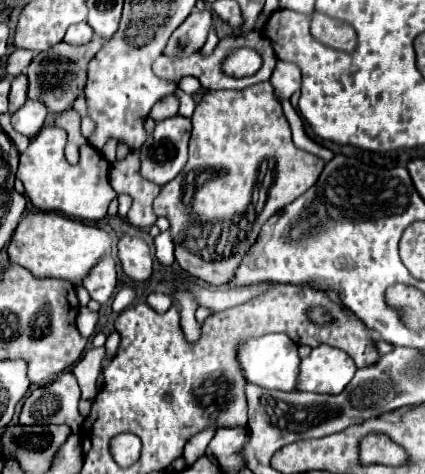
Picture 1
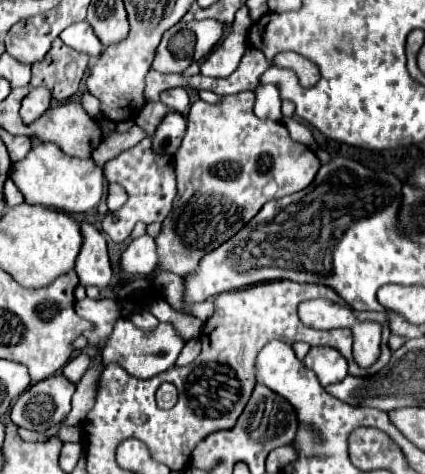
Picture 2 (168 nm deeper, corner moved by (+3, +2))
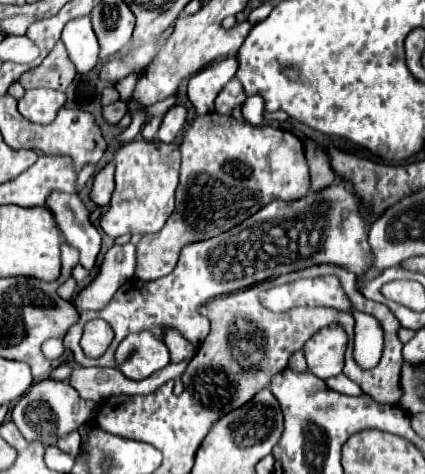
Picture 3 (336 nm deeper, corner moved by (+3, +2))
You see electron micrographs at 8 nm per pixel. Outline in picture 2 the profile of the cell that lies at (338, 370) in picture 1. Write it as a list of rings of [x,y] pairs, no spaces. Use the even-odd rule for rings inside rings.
[[[311,347],[305,365],[315,371],[319,381],[343,381],[347,375],[345,357],[333,347]]]

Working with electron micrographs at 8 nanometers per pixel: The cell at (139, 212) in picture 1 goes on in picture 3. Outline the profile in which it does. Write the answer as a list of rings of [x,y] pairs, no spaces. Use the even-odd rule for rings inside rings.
[[[135,139],[121,145],[115,151],[115,193],[107,207],[107,213],[101,217],[101,229],[117,239],[125,233],[153,233],[159,231],[167,217],[175,209],[175,189],[179,185],[179,145]]]

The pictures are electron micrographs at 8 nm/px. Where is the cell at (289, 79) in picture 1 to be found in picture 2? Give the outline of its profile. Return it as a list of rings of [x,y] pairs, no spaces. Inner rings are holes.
[[[261,85],[255,89],[255,115],[259,119],[271,119],[271,121],[281,121],[281,99],[279,99],[279,89],[277,85]]]

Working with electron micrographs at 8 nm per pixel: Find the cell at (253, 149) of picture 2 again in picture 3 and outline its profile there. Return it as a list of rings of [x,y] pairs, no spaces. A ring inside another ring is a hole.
[[[205,113],[199,115],[191,127],[187,129],[183,143],[181,143],[181,175],[179,175],[179,187],[177,187],[177,205],[171,213],[169,221],[163,225],[161,231],[145,235],[137,245],[137,277],[143,281],[155,281],[159,277],[169,275],[181,255],[181,249],[189,243],[203,241],[217,237],[219,233],[225,233],[239,225],[243,219],[255,215],[263,205],[267,205],[273,199],[283,201],[295,201],[297,197],[303,197],[305,191],[309,191],[309,169],[307,159],[303,151],[303,143],[299,137],[285,129],[259,129],[253,127],[247,121],[239,121],[233,115],[221,115],[221,113]]]

